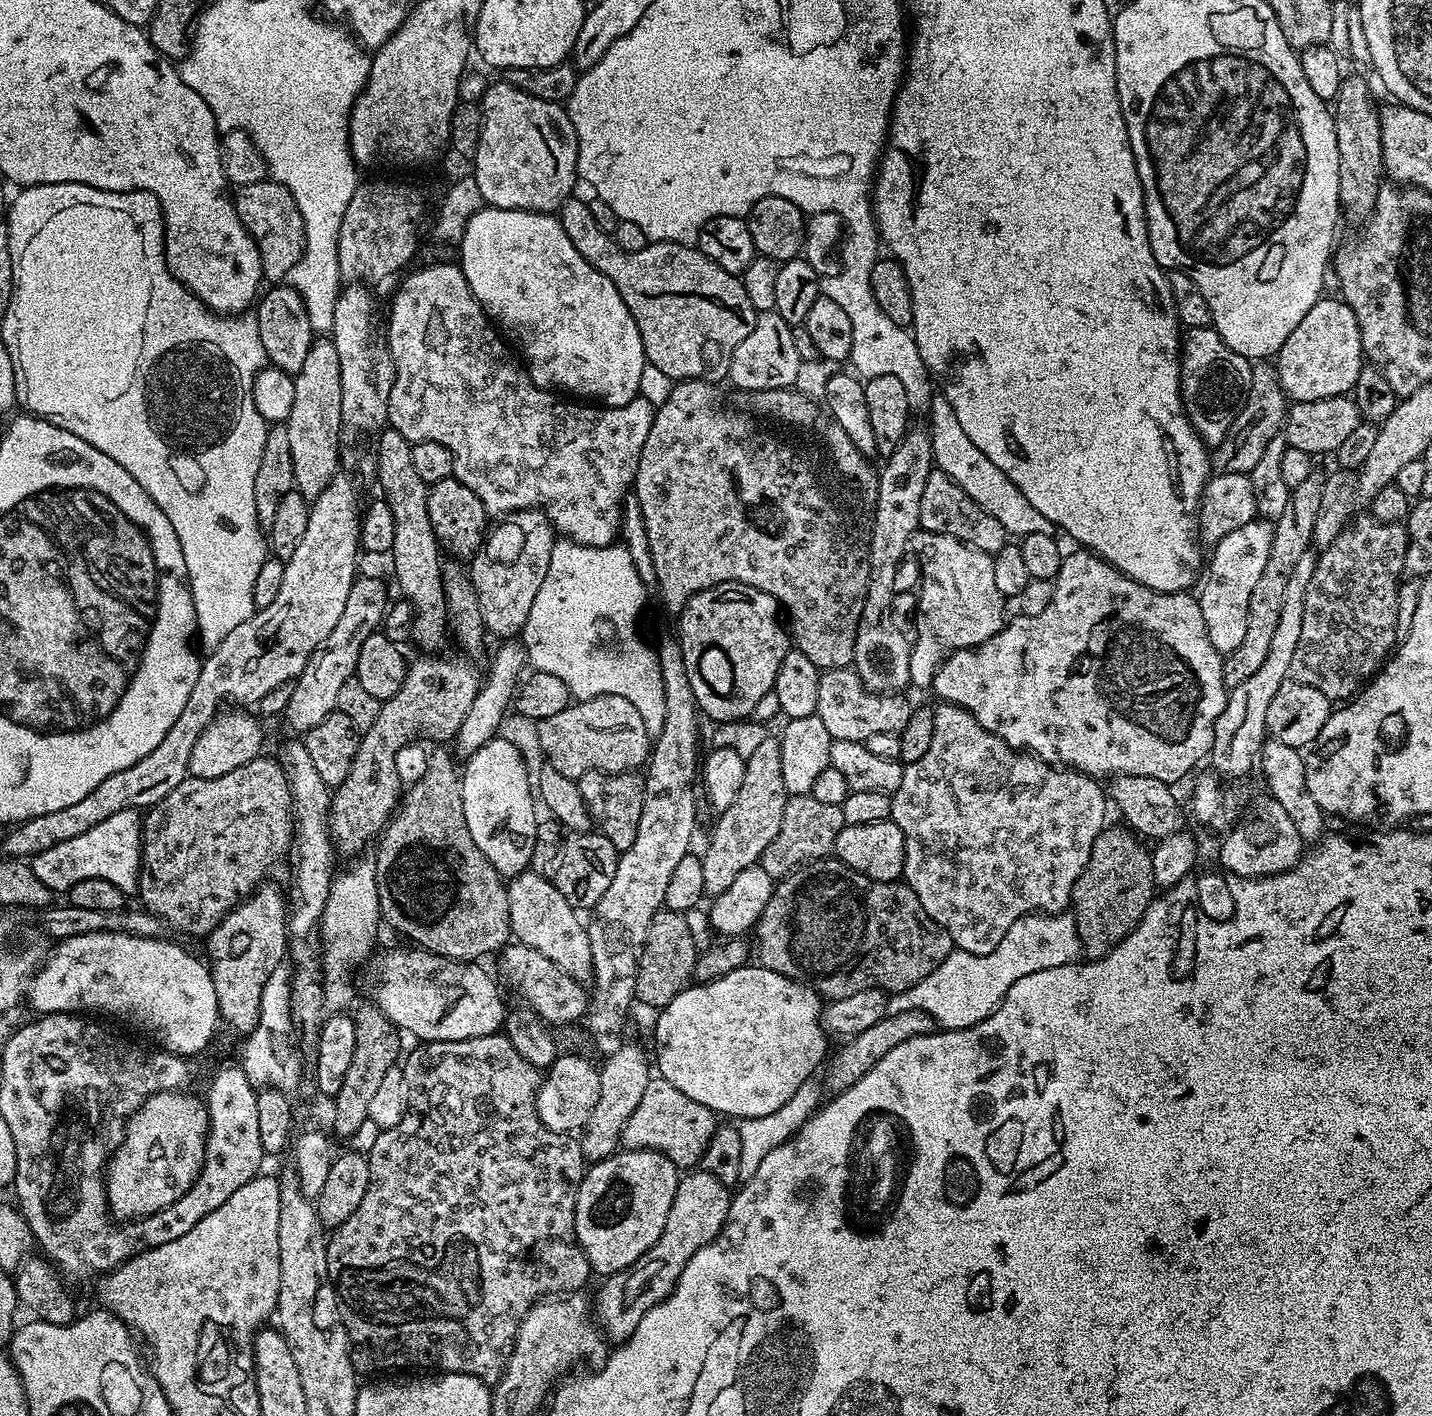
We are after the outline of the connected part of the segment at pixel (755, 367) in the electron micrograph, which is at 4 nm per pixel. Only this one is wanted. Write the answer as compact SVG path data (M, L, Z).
M775 310L759 313L754 322L754 330L750 335L738 342L734 354L730 358L730 370L727 379L732 380L736 388L741 388L745 394L792 388L800 376L802 361L794 346L793 325L787 324Z

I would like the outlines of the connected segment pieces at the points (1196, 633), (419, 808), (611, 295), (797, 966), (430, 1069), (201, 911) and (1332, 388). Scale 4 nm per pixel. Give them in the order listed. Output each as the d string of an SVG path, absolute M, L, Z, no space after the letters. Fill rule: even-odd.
M1075 550L1064 556L1062 566L1058 570L1052 585L1054 598L1050 598L1050 606L1042 610L1042 614L1026 616L1016 614L1009 619L994 638L982 642L973 648L963 648L945 660L940 661L940 669L934 674L931 691L936 692L936 700L964 708L990 734L1006 741L1011 748L1023 750L1038 756L1046 763L1059 766L1073 772L1083 772L1093 778L1115 778L1117 776L1145 776L1158 778L1170 786L1176 783L1199 762L1207 757L1214 742L1214 725L1218 714L1228 701L1229 689L1224 686L1224 662L1218 650L1210 642L1210 634L1206 634L1206 622L1202 622L1202 610L1199 599L1187 591L1159 592L1150 590L1150 586L1142 586L1142 582L1134 582L1126 574L1122 574L1114 566L1110 566L1101 556L1087 550Z
M434 753L429 758L428 765L424 768L424 773L409 788L407 785L394 815L389 819L387 828L384 829L379 837L378 845L380 844L380 849L374 853L374 859L376 862L376 881L378 882L378 902L380 903L380 915L383 923L387 927L389 924L394 931L401 932L408 939L405 941L423 948L426 952L433 952L451 960L476 962L481 959L479 956L484 956L487 952L493 952L493 954L499 953L509 943L512 936L510 902L508 901L505 877L501 876L500 872L489 862L486 854L482 854L482 850L478 850L478 846L474 843L474 838L470 838L470 826L466 826L466 814L462 810L460 778L461 773L458 771L458 768L452 765L452 760L446 753Z
M483 206L470 217L464 232L458 237L459 244L460 257L458 257L458 263L470 290L474 294L474 298L480 303L489 320L499 325L505 333L508 331L516 339L517 345L515 344L515 347L517 349L520 347L524 351L525 357L523 356L523 359L526 361L528 374L538 387L559 390L561 393L571 394L573 397L583 398L585 401L595 402L597 405L606 408L626 406L626 402L639 397L638 381L642 378L642 366L646 361L642 338L638 334L638 326L634 322L630 310L626 310L626 302L622 302L622 294L618 294L614 282L610 282L610 278L606 278L598 270L594 270L594 266L590 266L590 262L586 262L586 258L582 258L582 254L578 254L578 250L572 248L570 238L566 238L566 230L562 230L559 219L555 215L547 212L527 212L526 210L514 210L513 208Z
M835 858L814 860L810 864L804 864L779 881L772 889L770 902L766 902L766 906L758 918L754 929L755 936L754 956L755 959L756 956L760 959L757 960L759 967L774 970L791 980L799 980L801 984L813 988L816 993L829 1001L847 998L850 994L857 994L858 991L870 990L871 988L883 989L888 994L910 990L918 982L922 982L922 978L926 978L938 966L942 966L944 959L954 950L950 934L946 934L946 930L942 926L938 926L938 922L934 922L934 918L930 918L930 914L926 914L926 910L922 910L922 902L918 902L918 894L914 894L914 890L908 883L900 880L891 880L890 882L871 880L866 878L866 874L858 874L858 870L846 866L841 860Z
M497 1034L494 1036L483 1036L482 1038L462 1038L454 1042L430 1040L417 1043L415 1046L417 1048L409 1056L407 1053L402 1060L404 1077L408 1087L408 1109L402 1118L402 1122L398 1122L398 1126L385 1128L380 1131L378 1142L374 1142L372 1149L366 1153L368 1165L370 1166L370 1186L366 1186L366 1195L362 1198L358 1210L354 1210L354 1214L350 1214L350 1218L346 1218L346 1222L335 1225L333 1232L336 1233L331 1233L328 1236L328 1277L336 1285L336 1299L340 1301L344 1325L348 1331L349 1341L352 1343L350 1348L352 1366L356 1369L357 1373L372 1372L375 1368L439 1370L441 1373L457 1372L458 1374L470 1374L471 1376L478 1377L485 1384L492 1386L500 1379L500 1375L504 1373L504 1367L512 1353L512 1342L516 1339L522 1318L532 1309L533 1304L549 1294L567 1294L569 1292L581 1291L585 1287L583 1284L587 1282L588 1276L591 1277L593 1275L586 1254L580 1249L580 1243L576 1240L576 1191L580 1188L586 1171L584 1152L580 1149L579 1139L575 1135L550 1130L542 1122L542 1118L538 1118L536 1091L540 1088L540 1081L542 1079L541 1069L535 1068L530 1062L526 1062L526 1058L522 1058L522 1054L518 1054L518 1050L514 1050L514 1046L509 1042L507 1035ZM531 1252L532 1260L524 1260L524 1256L530 1255Z
M261 754L256 759L246 762L246 766L238 766L238 770L230 770L230 774L222 774L222 778L198 778L188 775L162 802L153 804L147 809L147 819L142 824L142 851L140 854L140 883L138 897L145 909L152 912L158 919L163 920L169 929L177 928L188 936L206 938L222 922L222 918L231 908L235 908L240 901L251 896L261 884L265 883L268 871L279 862L280 856L289 855L294 844L294 819L292 792L288 786L287 776L280 768L276 758Z
M1322 298L1294 326L1294 334L1286 338L1274 357L1276 373L1289 401L1314 402L1330 400L1351 393L1359 372L1366 365L1358 318L1343 299Z

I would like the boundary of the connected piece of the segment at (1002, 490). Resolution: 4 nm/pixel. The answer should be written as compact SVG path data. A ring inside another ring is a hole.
M933 395L931 416L932 459L939 471L954 478L954 482L958 482L958 486L962 486L962 490L966 490L966 494L970 494L970 498L974 498L974 502L978 502L978 506L986 510L986 514L994 514L994 518L998 518L998 522L1002 522L1002 526L1008 531L1009 537L1053 534L1052 523L1042 518L1042 514L1038 514L1038 510L1034 510L1030 502L1026 502L1026 494L1022 494L1022 490L1018 490L1018 486L1014 486L1014 482L1010 482L1010 478L1006 478L1006 474L1002 474L1002 470L998 470L998 466L994 466L994 462L990 462L990 458L986 458L982 450L978 450L978 446L974 446L974 442L970 442L966 430L962 430L962 425L958 423L954 406L950 406L943 395Z

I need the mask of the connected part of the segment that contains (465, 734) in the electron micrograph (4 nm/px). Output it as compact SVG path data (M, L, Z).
M508 638L497 644L500 645L497 646L496 653L492 656L492 666L488 670L488 676L486 672L474 703L466 713L466 718L462 718L462 722L456 729L454 743L464 751L464 754L476 752L482 746L486 746L486 742L497 739L499 732L496 731L499 730L508 708L510 712L513 707L514 697L526 672L524 646L519 639Z

